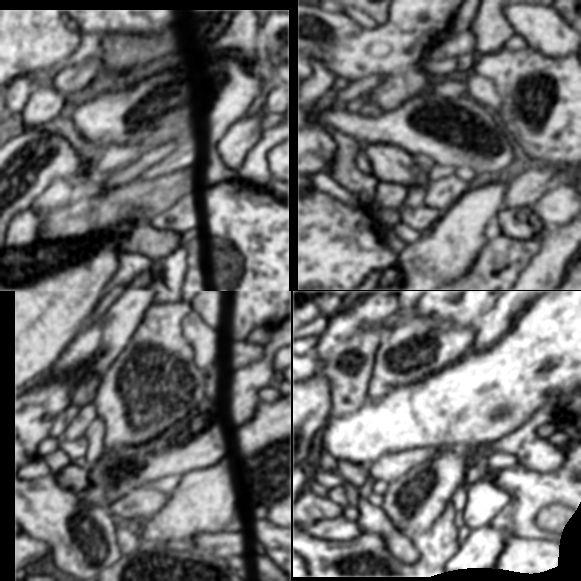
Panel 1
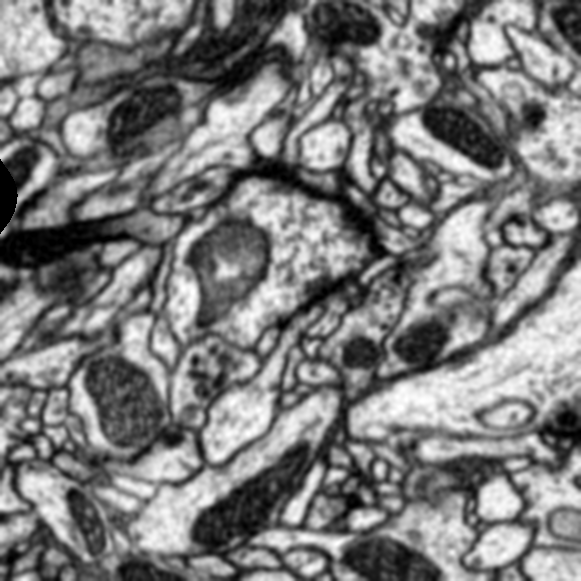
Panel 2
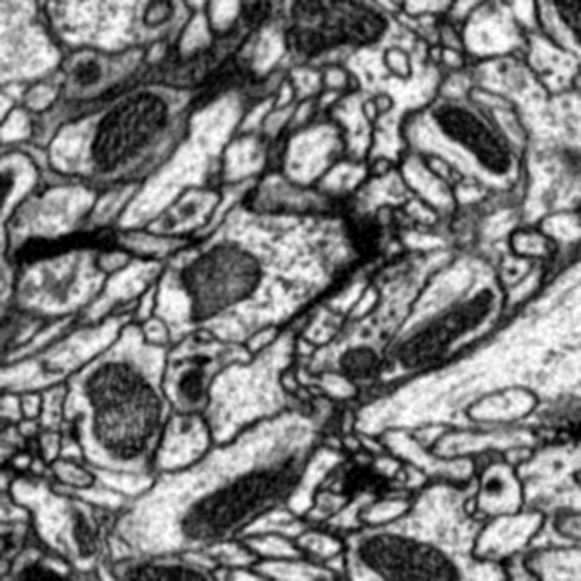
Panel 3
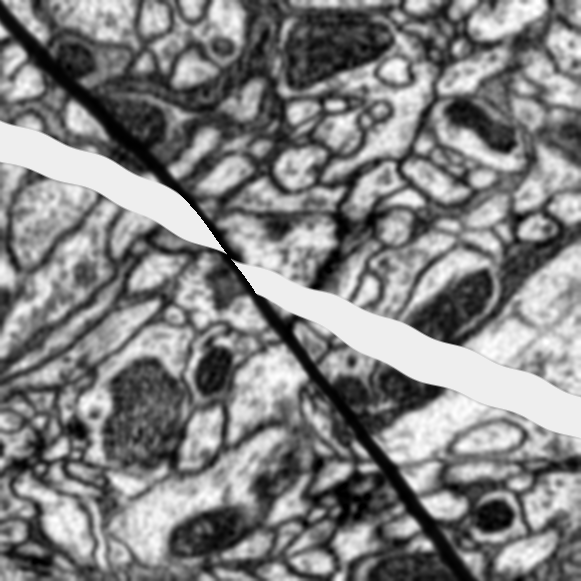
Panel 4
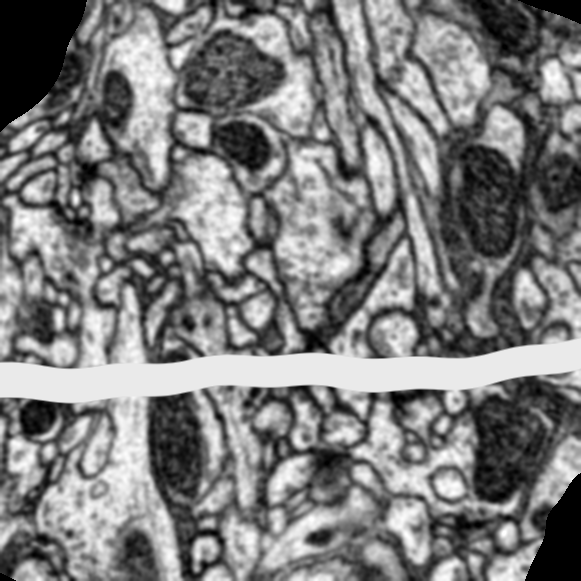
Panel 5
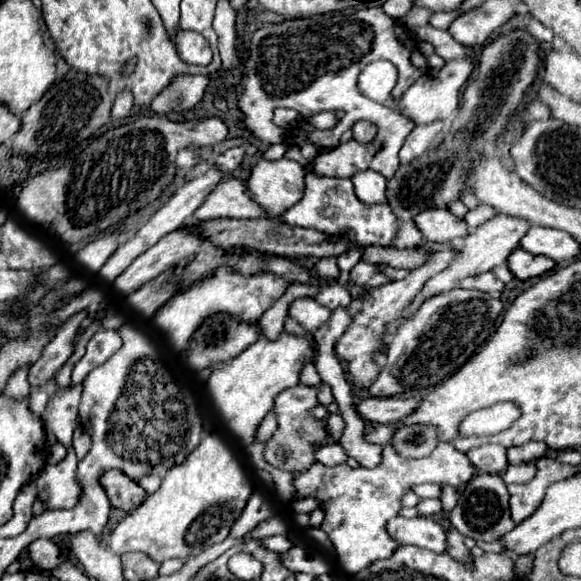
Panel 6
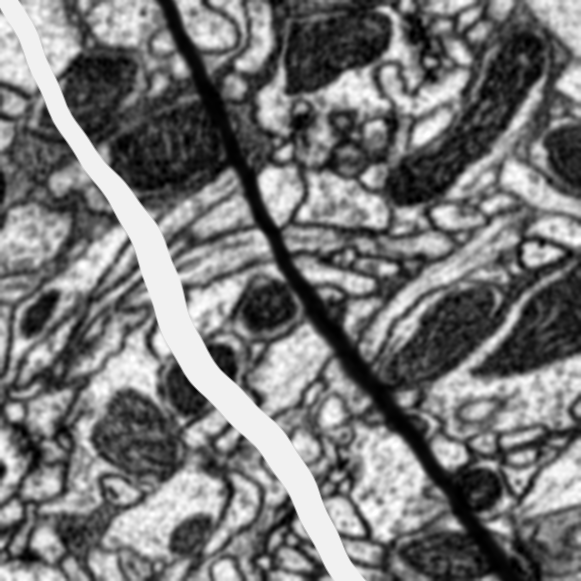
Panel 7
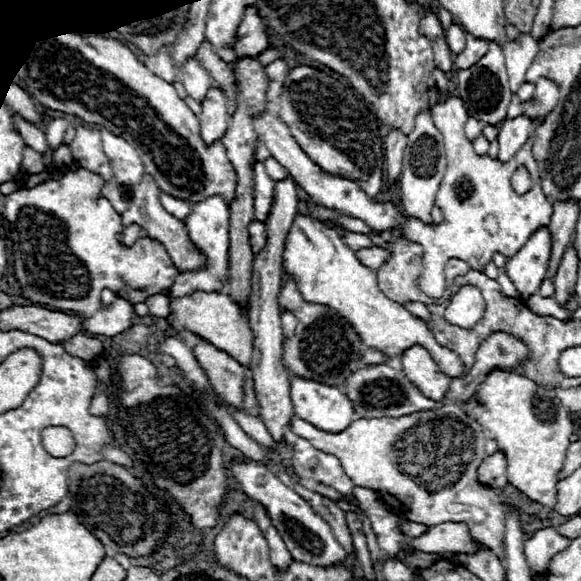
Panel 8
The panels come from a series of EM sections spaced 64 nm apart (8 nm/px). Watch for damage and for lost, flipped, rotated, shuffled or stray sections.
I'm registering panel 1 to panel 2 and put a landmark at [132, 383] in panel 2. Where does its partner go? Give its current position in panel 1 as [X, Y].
[166, 373]

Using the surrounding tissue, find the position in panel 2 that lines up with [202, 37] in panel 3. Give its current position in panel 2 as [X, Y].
[226, 43]

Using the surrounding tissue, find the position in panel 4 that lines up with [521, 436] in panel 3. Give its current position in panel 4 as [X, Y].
[517, 469]

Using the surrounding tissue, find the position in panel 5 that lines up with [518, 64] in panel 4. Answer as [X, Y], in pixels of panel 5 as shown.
[393, 580]

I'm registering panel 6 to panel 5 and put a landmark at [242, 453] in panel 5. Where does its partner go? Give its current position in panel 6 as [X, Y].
[426, 275]

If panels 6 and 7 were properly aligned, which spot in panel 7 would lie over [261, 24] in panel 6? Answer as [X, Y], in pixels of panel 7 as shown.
[290, 9]

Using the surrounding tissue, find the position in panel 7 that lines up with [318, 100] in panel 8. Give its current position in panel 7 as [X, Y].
[468, 315]

